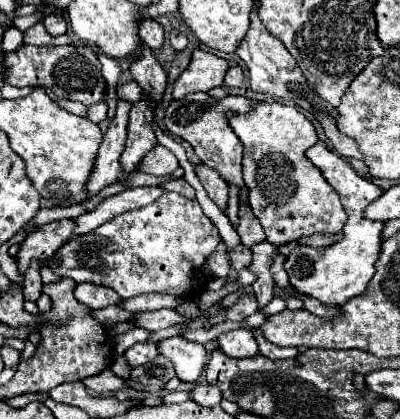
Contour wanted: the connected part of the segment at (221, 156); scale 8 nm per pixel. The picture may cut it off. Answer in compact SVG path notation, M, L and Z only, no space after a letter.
M193 92L187 94L183 100L173 100L167 110L165 110L165 128L177 136L187 140L195 154L201 158L203 164L207 164L209 168L215 168L223 180L237 184L239 188L243 188L243 178L241 178L241 158L243 158L243 146L239 142L239 138L235 136L235 132L229 130L229 122L225 112L233 110L233 112L247 112L255 106L255 100L245 98L245 96L225 96L223 100L213 100L209 94L205 92Z

